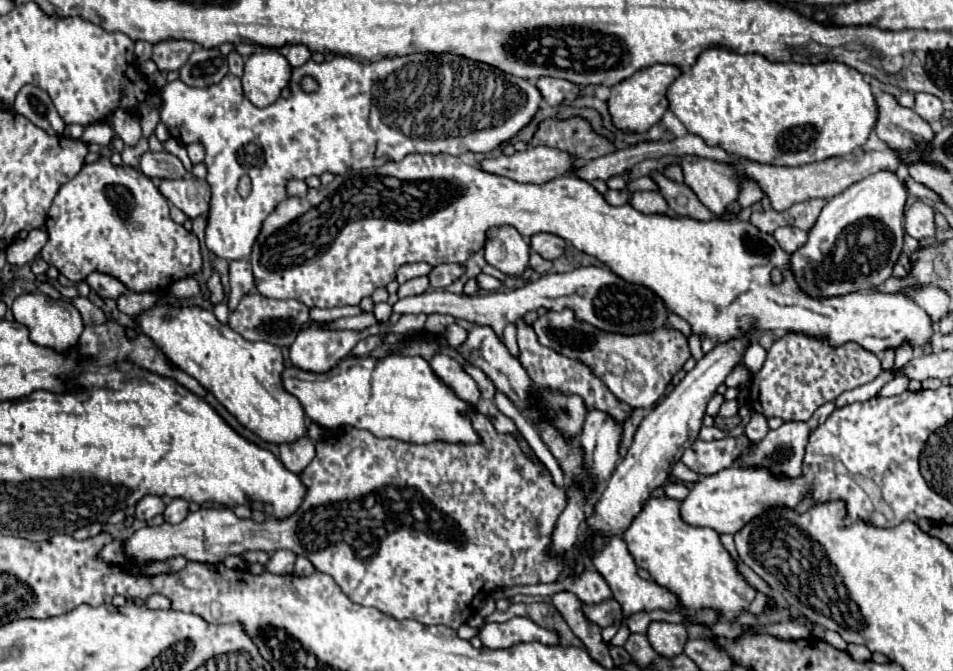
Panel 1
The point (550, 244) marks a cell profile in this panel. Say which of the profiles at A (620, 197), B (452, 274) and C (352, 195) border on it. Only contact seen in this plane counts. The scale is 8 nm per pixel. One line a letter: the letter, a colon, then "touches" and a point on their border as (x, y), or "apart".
A: apart
B: apart
C: touches (548, 233)

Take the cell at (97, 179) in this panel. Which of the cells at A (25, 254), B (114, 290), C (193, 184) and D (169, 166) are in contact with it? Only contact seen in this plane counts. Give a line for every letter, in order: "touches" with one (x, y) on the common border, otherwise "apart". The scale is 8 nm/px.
A: touches (45, 243)
B: touches (109, 275)
C: touches (161, 193)
D: touches (146, 175)

